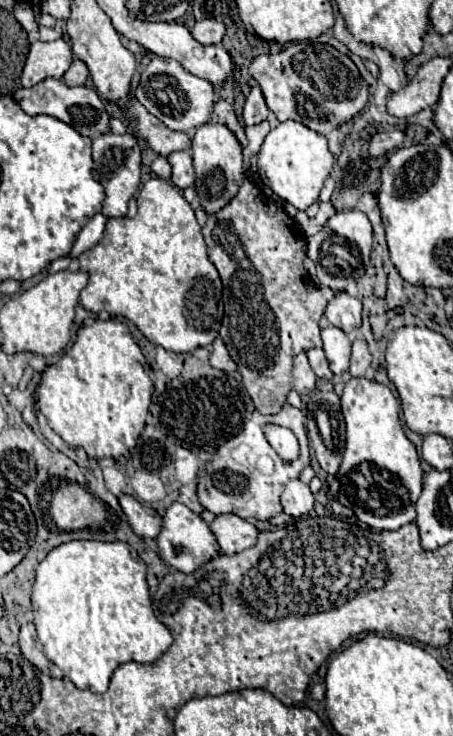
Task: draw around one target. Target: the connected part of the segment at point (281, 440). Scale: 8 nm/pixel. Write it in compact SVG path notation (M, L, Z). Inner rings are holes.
M265 424L263 434L285 464L299 458L299 442L289 428L283 428L277 424Z

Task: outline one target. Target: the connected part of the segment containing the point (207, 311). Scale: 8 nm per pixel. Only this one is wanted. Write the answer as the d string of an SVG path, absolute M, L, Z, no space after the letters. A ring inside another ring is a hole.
M151 178L141 186L137 194L137 208L135 218L111 218L103 240L89 252L81 254L79 270L89 274L89 284L81 292L81 306L89 312L105 310L113 316L125 316L151 344L163 346L175 354L209 346L217 338L223 318L221 278L217 268L207 258L207 246L193 208L181 190L163 178Z

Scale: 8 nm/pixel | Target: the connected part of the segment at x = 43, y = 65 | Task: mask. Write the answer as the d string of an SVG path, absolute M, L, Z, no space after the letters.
M59 38L53 42L33 42L21 74L21 84L29 88L47 76L63 78L71 62L71 46L65 40Z

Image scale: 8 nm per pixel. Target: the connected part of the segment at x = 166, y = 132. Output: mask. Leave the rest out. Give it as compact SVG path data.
M131 98L129 106L123 108L123 114L129 118L129 122L133 124L137 136L145 138L149 142L149 146L161 154L161 156L169 156L173 152L179 150L189 150L191 146L191 138L185 132L175 132L169 130L157 116L149 114L145 110L145 106L141 106L137 102L137 98Z

